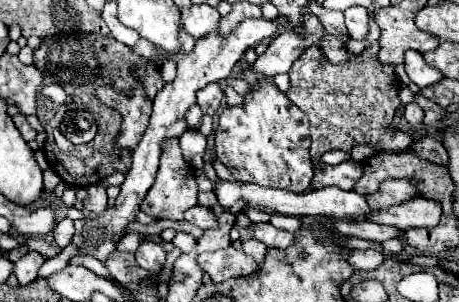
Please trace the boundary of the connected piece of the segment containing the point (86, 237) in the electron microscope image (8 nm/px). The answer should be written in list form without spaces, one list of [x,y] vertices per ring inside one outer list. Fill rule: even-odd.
[[[249,19],[249,21],[243,21],[237,27],[237,31],[231,33],[227,38],[221,37],[219,33],[211,33],[211,35],[199,39],[195,43],[195,49],[189,55],[181,55],[177,59],[177,77],[175,77],[175,81],[167,83],[153,99],[151,121],[149,121],[147,131],[143,133],[139,145],[133,149],[133,163],[129,167],[129,171],[125,173],[125,181],[121,185],[121,193],[119,193],[115,205],[107,207],[99,215],[89,213],[87,217],[75,221],[75,235],[71,239],[71,245],[77,245],[81,255],[91,253],[95,259],[105,261],[105,257],[109,257],[109,253],[113,253],[113,249],[117,247],[115,235],[125,233],[125,229],[135,221],[135,215],[139,213],[139,205],[145,199],[145,193],[153,185],[153,177],[159,169],[159,161],[161,161],[161,153],[163,153],[163,143],[167,139],[179,139],[187,131],[185,113],[189,111],[191,105],[195,105],[195,91],[199,91],[201,87],[205,87],[213,81],[227,79],[231,75],[235,63],[241,59],[241,55],[249,47],[255,47],[257,43],[261,43],[265,37],[271,37],[275,33],[275,29],[277,29],[275,21]]]

